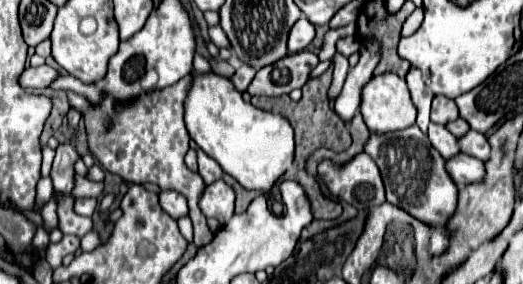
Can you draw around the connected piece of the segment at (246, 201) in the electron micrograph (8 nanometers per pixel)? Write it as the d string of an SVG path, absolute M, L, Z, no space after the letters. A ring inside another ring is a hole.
M224 176L224 180L236 190L236 214L244 212L244 210L250 206L250 202L260 194L260 192L248 192L248 190L242 188L238 182L234 182L232 176Z

